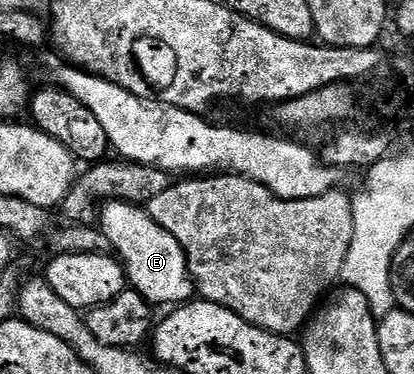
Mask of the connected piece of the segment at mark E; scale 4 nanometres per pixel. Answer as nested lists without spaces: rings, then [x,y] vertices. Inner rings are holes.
[[[106,202],[99,210],[98,226],[109,248],[118,256],[131,290],[137,291],[145,301],[153,305],[183,305],[193,298],[192,274],[182,245],[158,221],[151,219],[143,206]]]

